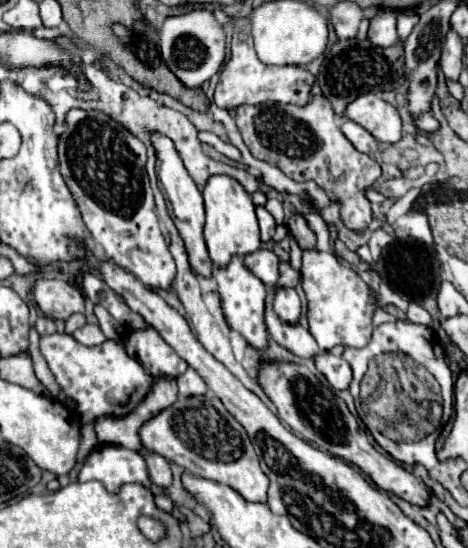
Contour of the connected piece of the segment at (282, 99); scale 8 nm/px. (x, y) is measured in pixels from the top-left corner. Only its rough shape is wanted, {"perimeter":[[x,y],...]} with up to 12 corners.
{"perimeter":[[250,18],[234,20],[232,58],[214,102],[306,106],[314,76],[268,66],[254,52]]}

